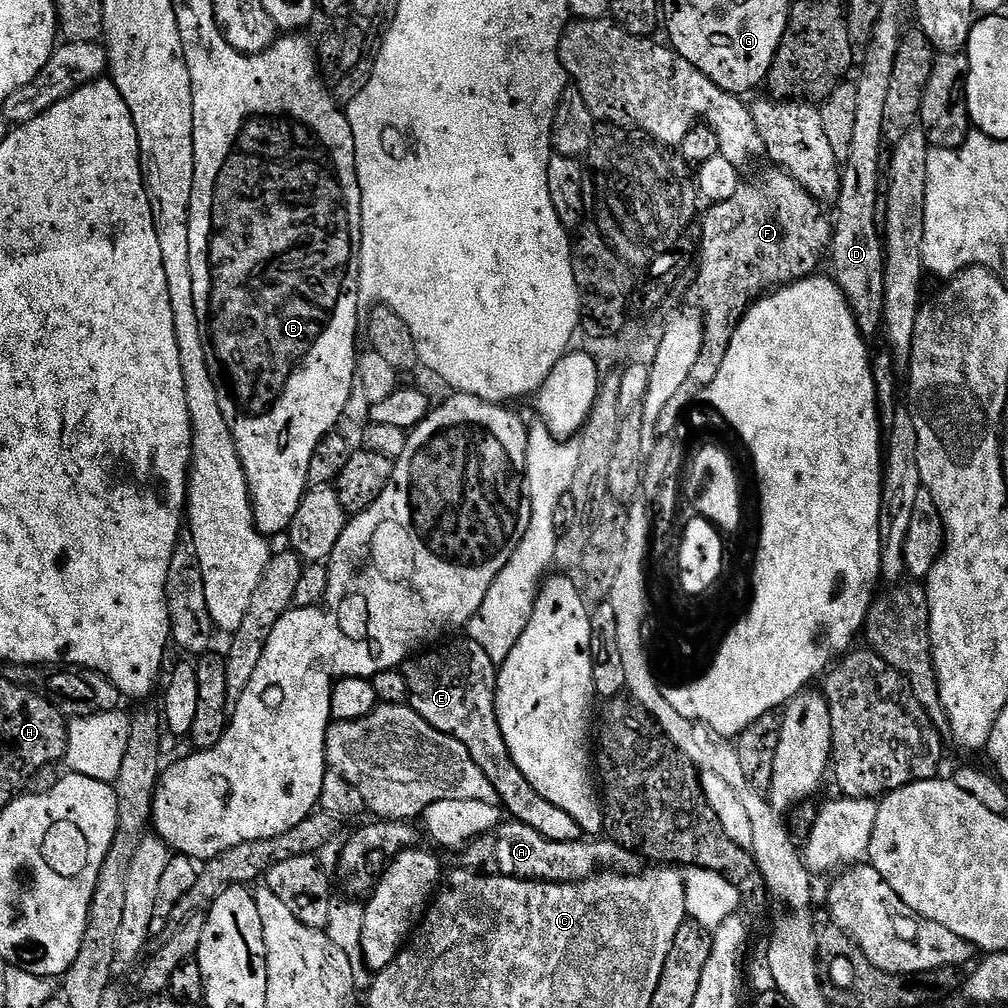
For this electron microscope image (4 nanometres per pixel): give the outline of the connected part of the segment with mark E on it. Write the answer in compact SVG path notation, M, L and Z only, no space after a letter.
M457 639L452 642L456 648L449 648L445 643L438 647L437 652L424 650L404 661L402 673L412 695L410 707L423 720L430 722L430 726L455 737L470 750L474 762L478 762L482 772L490 778L490 782L494 782L500 794L500 804L506 812L508 807L507 815L513 821L533 827L538 834L556 843L580 840L582 833L578 822L566 814L566 810L556 808L549 800L542 798L512 761L500 729L500 719L496 717L498 665L492 661L490 654L486 654L486 650L482 650L482 646L478 646L478 642L460 644Z

